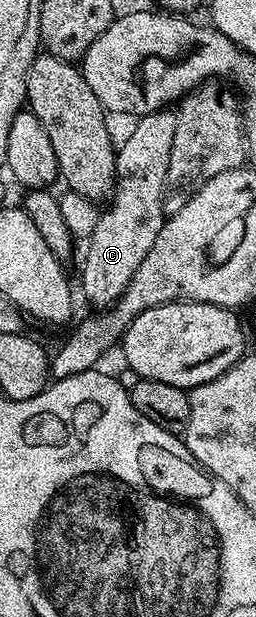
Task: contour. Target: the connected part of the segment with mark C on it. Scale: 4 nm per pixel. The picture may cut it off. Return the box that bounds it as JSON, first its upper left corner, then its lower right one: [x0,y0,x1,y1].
[80,108,176,311]

